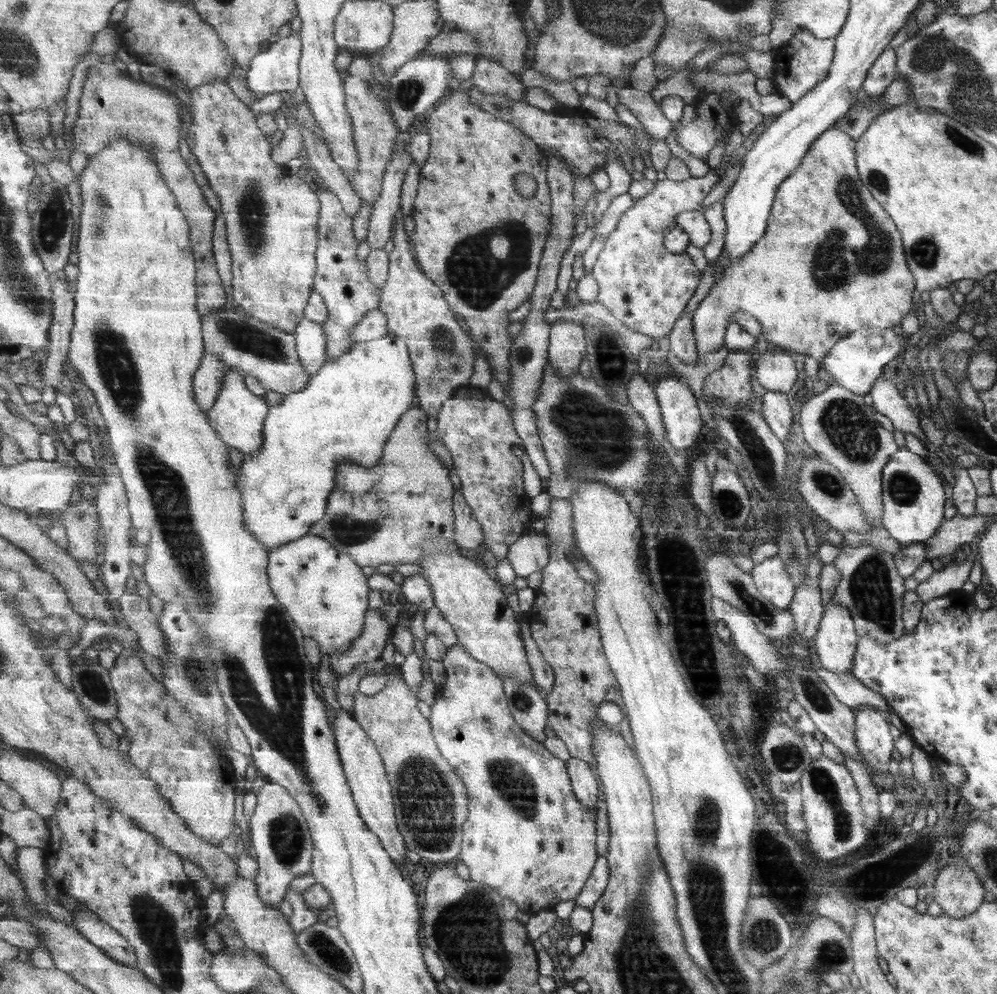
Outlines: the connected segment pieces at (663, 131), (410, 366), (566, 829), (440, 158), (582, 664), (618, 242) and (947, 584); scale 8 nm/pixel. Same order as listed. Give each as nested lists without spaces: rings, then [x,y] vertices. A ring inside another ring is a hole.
[[[629,86],[621,88],[617,95],[651,137],[664,140],[671,134],[673,123],[663,114],[661,105],[650,92],[641,92]]]
[[[385,335],[383,338],[370,340],[369,342],[355,343],[343,356],[337,360],[327,359],[320,372],[311,377],[310,383],[301,392],[292,392],[283,396],[280,405],[270,407],[270,414],[267,415],[265,426],[263,426],[263,447],[257,455],[243,455],[243,464],[239,467],[238,473],[235,475],[235,484],[241,492],[243,498],[244,515],[246,516],[246,527],[251,531],[265,546],[268,552],[282,544],[287,544],[290,540],[299,540],[302,536],[309,535],[311,528],[320,520],[325,518],[329,506],[329,500],[337,479],[337,466],[341,462],[350,462],[363,468],[374,468],[379,465],[382,460],[385,446],[389,441],[389,437],[399,425],[402,416],[407,414],[415,402],[417,395],[416,374],[414,364],[410,357],[410,348],[402,338],[395,335]]]
[[[456,644],[448,649],[447,654],[442,660],[446,673],[446,683],[443,687],[438,686],[437,700],[435,704],[430,706],[431,714],[428,718],[434,729],[434,737],[438,741],[438,747],[452,764],[455,772],[464,780],[470,796],[470,815],[468,821],[464,825],[464,839],[462,842],[462,854],[460,858],[462,862],[469,868],[471,879],[480,883],[492,886],[498,890],[503,897],[513,900],[523,913],[535,915],[537,912],[551,909],[560,902],[567,900],[577,901],[579,895],[582,894],[582,888],[586,887],[587,881],[590,879],[598,857],[598,814],[597,806],[587,808],[579,802],[578,797],[574,793],[570,772],[568,771],[568,763],[561,760],[558,756],[546,747],[542,742],[537,742],[529,733],[526,733],[515,720],[510,710],[506,692],[504,688],[504,680],[483,661],[477,660],[471,656],[470,652],[461,645]]]
[[[489,55],[481,56],[478,59],[478,63],[473,72],[473,79],[471,79],[471,88],[469,94],[465,94],[465,90],[458,88],[457,91],[451,90],[446,98],[439,102],[432,112],[427,115],[427,122],[424,127],[431,135],[431,152],[427,162],[420,168],[419,173],[420,185],[416,190],[417,198],[414,202],[414,213],[411,215],[416,222],[414,233],[411,235],[410,240],[413,245],[413,251],[415,252],[416,259],[420,263],[422,271],[429,277],[437,286],[444,292],[450,307],[456,312],[456,314],[462,315],[466,325],[470,328],[470,334],[472,338],[480,344],[480,348],[484,350],[484,355],[489,361],[491,369],[494,369],[494,374],[498,381],[501,382],[503,388],[506,390],[506,400],[503,404],[510,410],[514,410],[514,400],[510,397],[510,390],[512,385],[512,348],[514,348],[514,338],[510,335],[511,319],[510,313],[517,308],[521,307],[523,303],[531,300],[531,296],[536,289],[536,283],[539,276],[539,269],[541,267],[542,256],[546,250],[547,239],[550,238],[549,223],[552,218],[552,198],[550,196],[550,182],[548,181],[548,163],[549,158],[546,153],[540,148],[540,146],[526,133],[522,128],[517,128],[514,124],[501,120],[498,116],[493,116],[491,113],[482,109],[481,106],[476,106],[470,100],[475,88],[481,92],[481,94],[487,94],[487,96],[503,95],[511,97],[513,100],[526,101],[526,87],[521,80],[515,78],[513,72],[510,72],[508,68],[505,68],[502,64],[499,64],[493,57]],[[525,172],[534,177],[537,184],[536,195],[527,198],[521,196],[515,188],[515,176]]]
[[[552,499],[544,534],[550,540],[551,559],[542,572],[543,581],[536,591],[535,604],[525,617],[544,660],[554,671],[555,681],[546,700],[549,726],[567,743],[573,757],[586,760],[595,768],[594,724],[599,704],[614,703],[628,720],[630,716],[623,702],[622,688],[604,650],[596,610],[598,590],[575,570],[573,564],[571,552],[575,546],[579,550],[579,546],[574,508],[569,499]]]
[[[710,170],[703,177],[691,177],[676,181],[669,178],[657,181],[655,187],[621,217],[617,229],[606,238],[606,245],[599,260],[592,269],[600,286],[597,306],[603,305],[613,316],[626,324],[631,331],[639,331],[651,336],[656,344],[664,343],[674,329],[675,323],[686,312],[689,301],[695,296],[701,284],[702,272],[691,260],[689,254],[675,254],[666,249],[666,232],[676,227],[676,216],[685,211],[702,211],[701,202],[719,182],[720,171]]]
[[[967,559],[963,564],[951,564],[941,570],[935,570],[931,576],[918,583],[915,594],[924,603],[935,597],[960,590],[971,568],[971,561]]]

